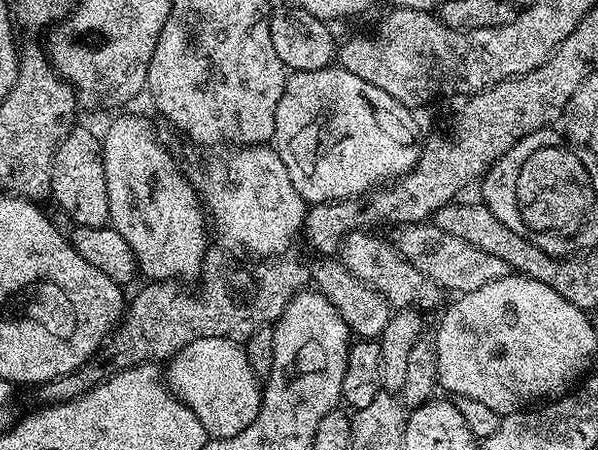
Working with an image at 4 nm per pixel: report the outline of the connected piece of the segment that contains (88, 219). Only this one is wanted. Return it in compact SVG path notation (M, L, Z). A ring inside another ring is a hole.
M75 126L60 142L52 162L50 196L80 227L104 227L110 223L108 182L104 178L102 142L88 129Z

